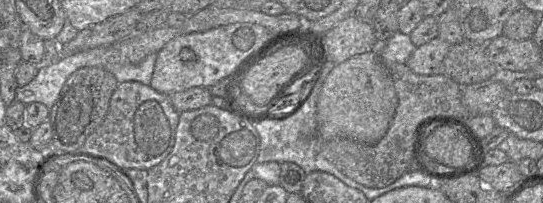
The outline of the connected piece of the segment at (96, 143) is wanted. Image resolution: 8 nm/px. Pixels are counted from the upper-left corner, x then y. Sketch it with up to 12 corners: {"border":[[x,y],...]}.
{"border":[[119,83],[79,151],[149,170],[171,152],[169,96]]}

